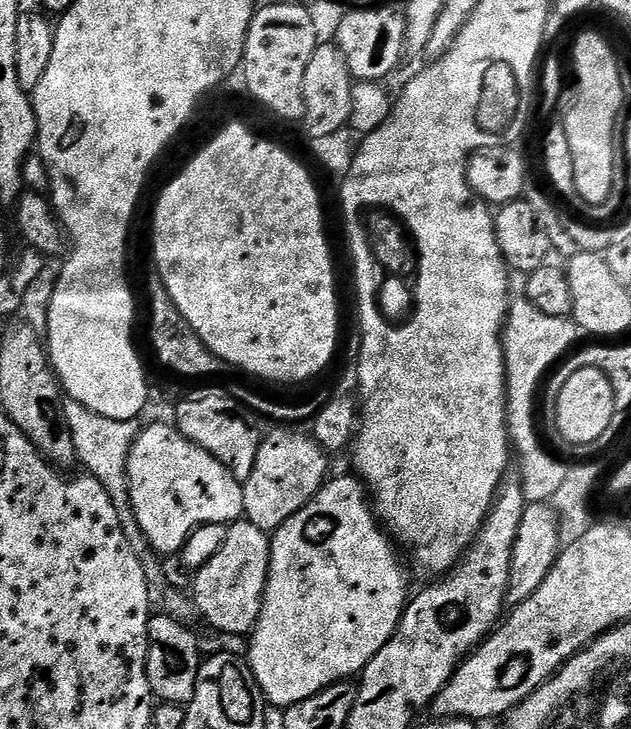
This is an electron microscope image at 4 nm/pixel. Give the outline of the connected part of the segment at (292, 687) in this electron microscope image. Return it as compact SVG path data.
M355 475L336 476L325 483L320 492L310 501L298 514L290 517L281 528L277 528L271 533L272 553L270 554L270 566L268 567L268 581L264 591L264 605L260 611L260 617L255 628L250 633L248 640L248 652L246 659L258 686L264 692L264 699L269 705L286 709L291 704L302 702L314 694L318 694L323 688L328 688L331 684L351 681L359 677L366 665L386 646L386 642L394 634L394 630L400 624L400 619L404 613L404 605L410 599L408 592L408 576L404 573L404 564L400 561L401 553L397 545L390 539L389 533L378 523L378 517L370 503L369 493L363 483Z

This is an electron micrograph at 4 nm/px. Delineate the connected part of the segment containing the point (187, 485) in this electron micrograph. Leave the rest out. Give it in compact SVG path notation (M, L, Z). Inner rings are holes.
M168 424L141 427L128 460L130 498L138 524L142 526L150 546L164 558L175 557L183 548L186 538L198 526L229 525L244 516L244 490L241 481L236 480L234 474L230 474L230 470L226 470L226 466L218 462L218 458L206 454L202 446L190 442L180 433L179 428Z

